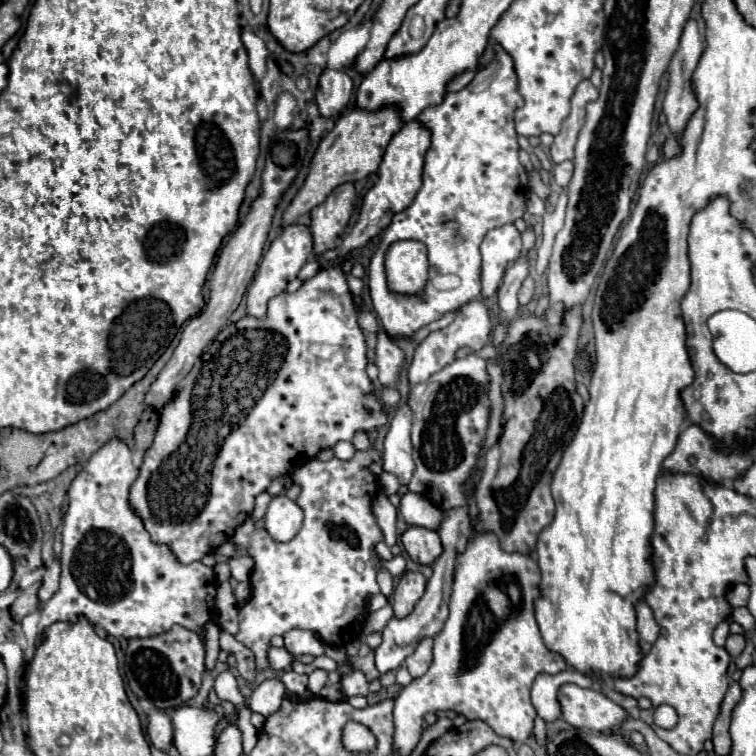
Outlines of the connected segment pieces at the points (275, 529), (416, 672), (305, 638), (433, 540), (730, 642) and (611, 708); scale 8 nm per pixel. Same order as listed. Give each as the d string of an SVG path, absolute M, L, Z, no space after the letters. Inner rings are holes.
M275 496L263 518L263 526L277 542L289 542L303 522L303 510L287 496Z
M425 638L419 642L417 650L405 660L413 678L419 678L427 672L429 664L433 662L433 638Z
M289 630L285 632L285 650L293 656L303 656L303 654L311 654L311 656L321 656L325 652L325 644L309 630Z
M409 526L409 530L401 536L401 542L411 560L425 566L431 566L443 552L443 544L439 546L439 534L419 526Z
M731 634L731 636L727 638L727 642L725 642L725 650L727 650L731 656L739 656L739 654L743 652L743 648L745 648L745 638L743 638L743 636Z
M563 684L557 700L561 704L561 718L575 728L609 732L619 728L627 718L627 710L607 696L575 684Z

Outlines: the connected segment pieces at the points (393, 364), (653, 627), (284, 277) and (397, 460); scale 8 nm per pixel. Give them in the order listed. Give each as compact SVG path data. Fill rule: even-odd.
M377 328L377 346L375 346L375 364L379 368L379 382L381 386L389 388L397 382L401 364L405 360L403 350L385 334L381 328Z
M646 602L637 604L637 632L641 640L645 642L655 642L659 636L659 624L655 622L655 616Z
M289 224L283 228L283 232L271 242L269 250L263 254L263 260L259 264L259 270L249 286L247 292L247 314L255 316L255 318L263 318L267 312L267 302L281 294L287 284L297 278L297 272L301 270L301 266L307 262L309 252L313 250L313 238L311 238L311 230L303 224Z
M399 404L395 416L391 418L389 432L385 436L383 470L397 476L401 484L409 484L415 470L411 454L413 454L411 410L407 404Z

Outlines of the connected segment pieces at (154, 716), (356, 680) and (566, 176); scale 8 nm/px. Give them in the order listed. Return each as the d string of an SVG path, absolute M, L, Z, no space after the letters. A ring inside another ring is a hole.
M161 710L147 712L147 736L155 748L167 750L169 744L173 742L171 718Z
M351 670L347 672L341 682L339 682L339 690L349 698L349 696L367 696L369 694L369 682L365 678L365 674L361 670Z
M573 162L555 164L555 168L553 168L553 178L555 178L555 182L557 182L561 188L565 188L565 186L569 184L571 176L573 176Z

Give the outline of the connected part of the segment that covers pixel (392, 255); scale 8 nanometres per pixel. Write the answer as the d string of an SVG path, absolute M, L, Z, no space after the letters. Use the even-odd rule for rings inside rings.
M413 240L389 246L385 254L385 272L393 294L401 292L401 286L411 286L411 276L421 274L421 254L425 254L425 248Z

